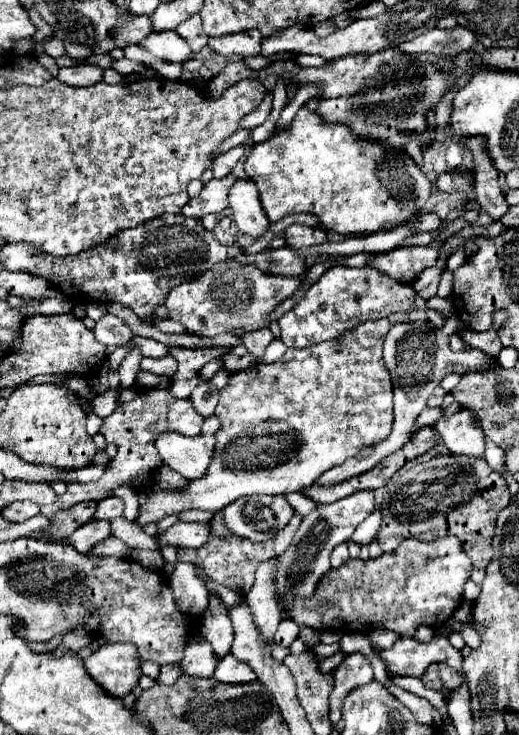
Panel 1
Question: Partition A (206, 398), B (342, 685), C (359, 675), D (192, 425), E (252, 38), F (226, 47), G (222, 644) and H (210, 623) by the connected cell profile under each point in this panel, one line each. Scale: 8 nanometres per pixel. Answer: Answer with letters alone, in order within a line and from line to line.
A
B C
D
E F
G H

